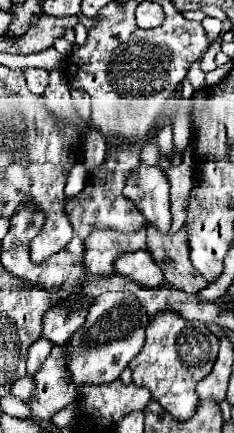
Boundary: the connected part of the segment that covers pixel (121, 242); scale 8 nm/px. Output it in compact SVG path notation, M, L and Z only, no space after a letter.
M142 225L138 231L132 233L118 233L114 229L100 229L92 231L86 239L86 257L84 265L92 275L100 273L114 273L114 263L120 255L130 251L146 249L146 231L148 225Z

